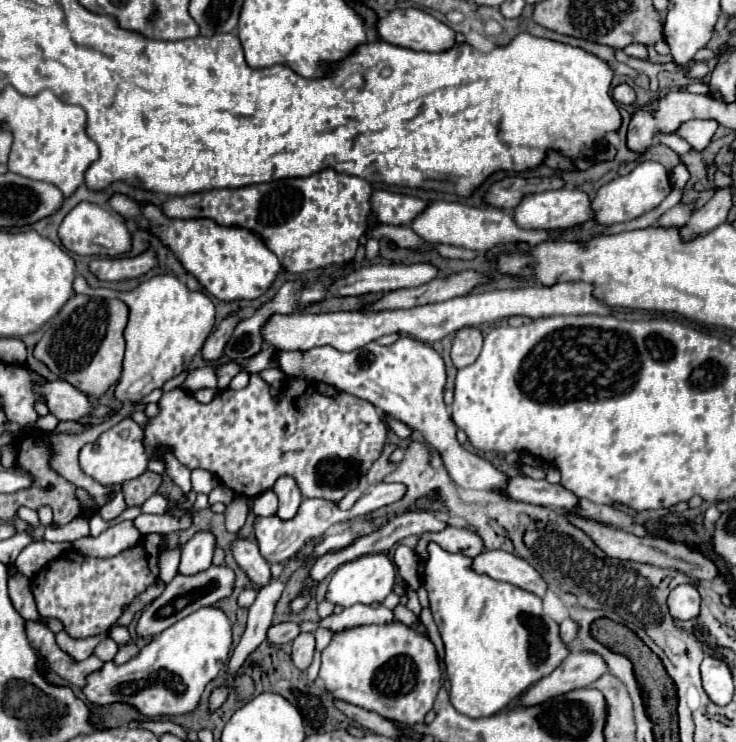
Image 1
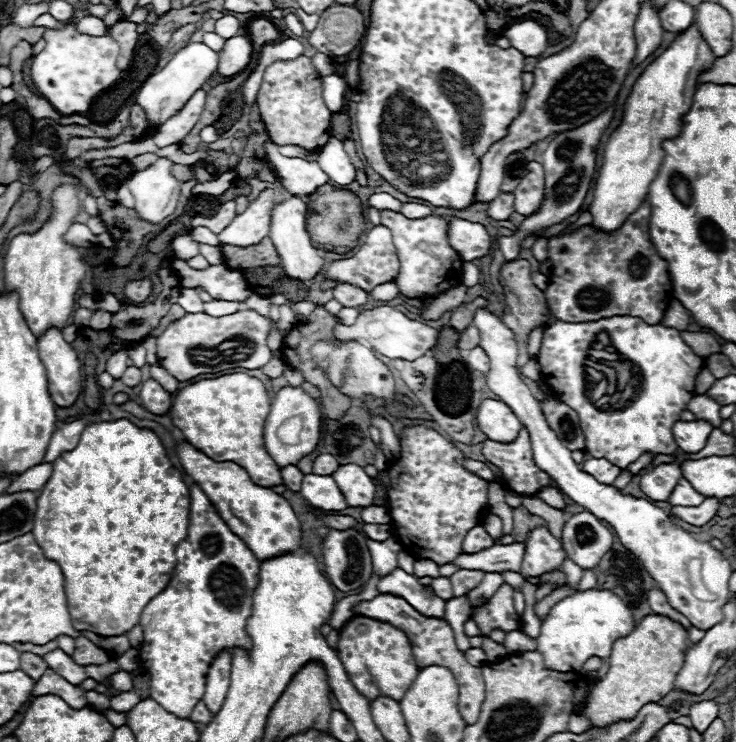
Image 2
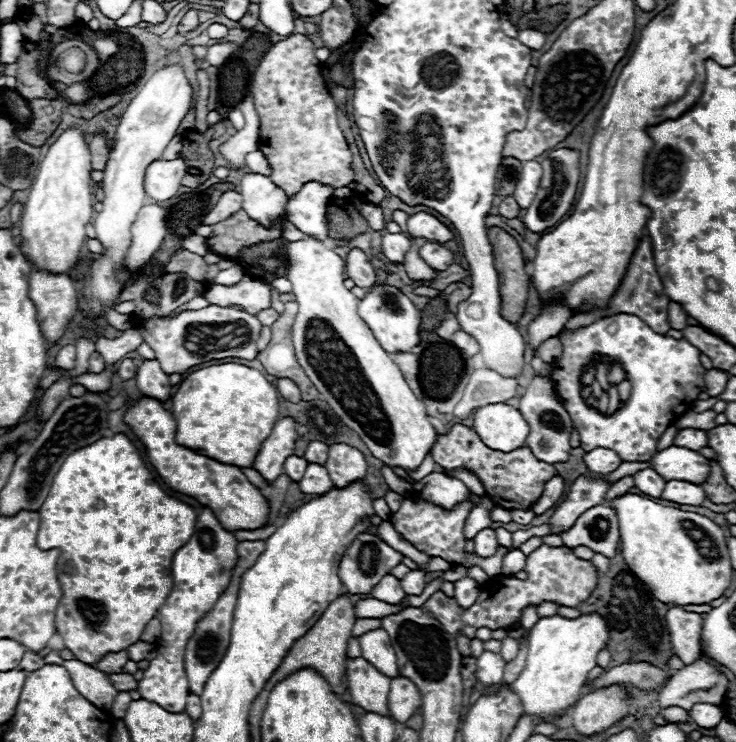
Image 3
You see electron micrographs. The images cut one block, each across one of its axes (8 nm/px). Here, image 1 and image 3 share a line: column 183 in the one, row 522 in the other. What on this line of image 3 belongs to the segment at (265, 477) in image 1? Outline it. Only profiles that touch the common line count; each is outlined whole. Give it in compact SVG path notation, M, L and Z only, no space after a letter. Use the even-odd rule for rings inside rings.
M406 496L400 510L394 512L390 516L390 522L394 526L394 530L404 538L408 540L416 550L420 552L426 552L430 556L438 556L438 558L444 558L452 564L460 564L464 562L464 534L462 534L462 528L464 528L464 520L466 516L470 514L470 508L472 504L470 502L464 502L460 504L456 510L452 512L446 512L446 510L440 510L424 500L420 500L418 496Z

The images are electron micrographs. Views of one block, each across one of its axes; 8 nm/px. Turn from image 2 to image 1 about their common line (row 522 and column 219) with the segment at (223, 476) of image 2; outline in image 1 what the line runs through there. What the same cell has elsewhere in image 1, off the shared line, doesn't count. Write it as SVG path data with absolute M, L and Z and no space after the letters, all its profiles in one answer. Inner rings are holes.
M122 194L112 196L110 206L124 216L132 216L142 228L150 228L156 236L160 236L182 266L192 272L206 292L218 300L254 300L272 286L280 272L276 254L270 252L258 236L246 232L246 228L222 228L212 220L166 220L160 208L152 204L138 206Z

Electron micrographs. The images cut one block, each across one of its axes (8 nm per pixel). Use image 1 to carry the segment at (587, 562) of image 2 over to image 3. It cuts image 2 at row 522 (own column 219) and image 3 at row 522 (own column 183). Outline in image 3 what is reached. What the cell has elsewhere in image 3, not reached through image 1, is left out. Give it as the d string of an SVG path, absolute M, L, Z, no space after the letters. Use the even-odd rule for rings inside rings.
M592 506L586 510L570 530L560 534L564 546L588 546L608 558L616 554L620 542L620 526L616 510L610 506Z

